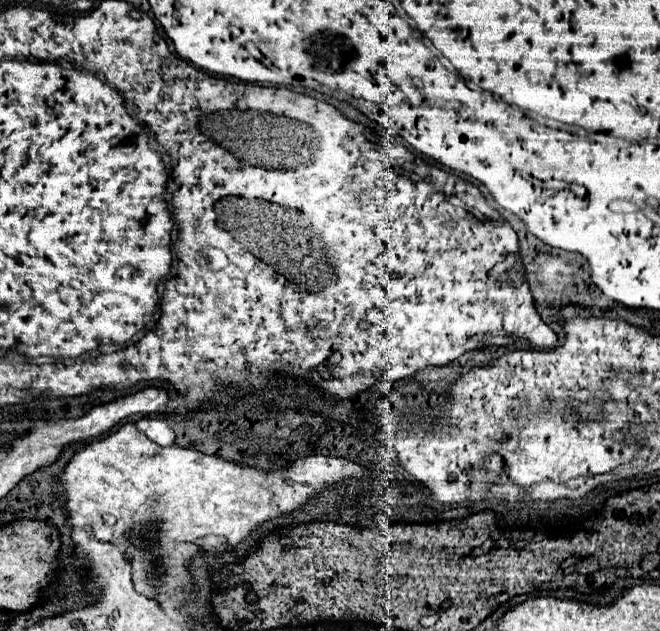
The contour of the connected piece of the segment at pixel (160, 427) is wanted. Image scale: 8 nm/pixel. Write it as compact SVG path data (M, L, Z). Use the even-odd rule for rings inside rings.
M149 416L149 418L143 418L135 424L141 432L145 432L147 436L151 436L153 442L161 444L161 446L171 446L175 442L175 432L173 428L161 420L161 418L155 418L155 416Z

